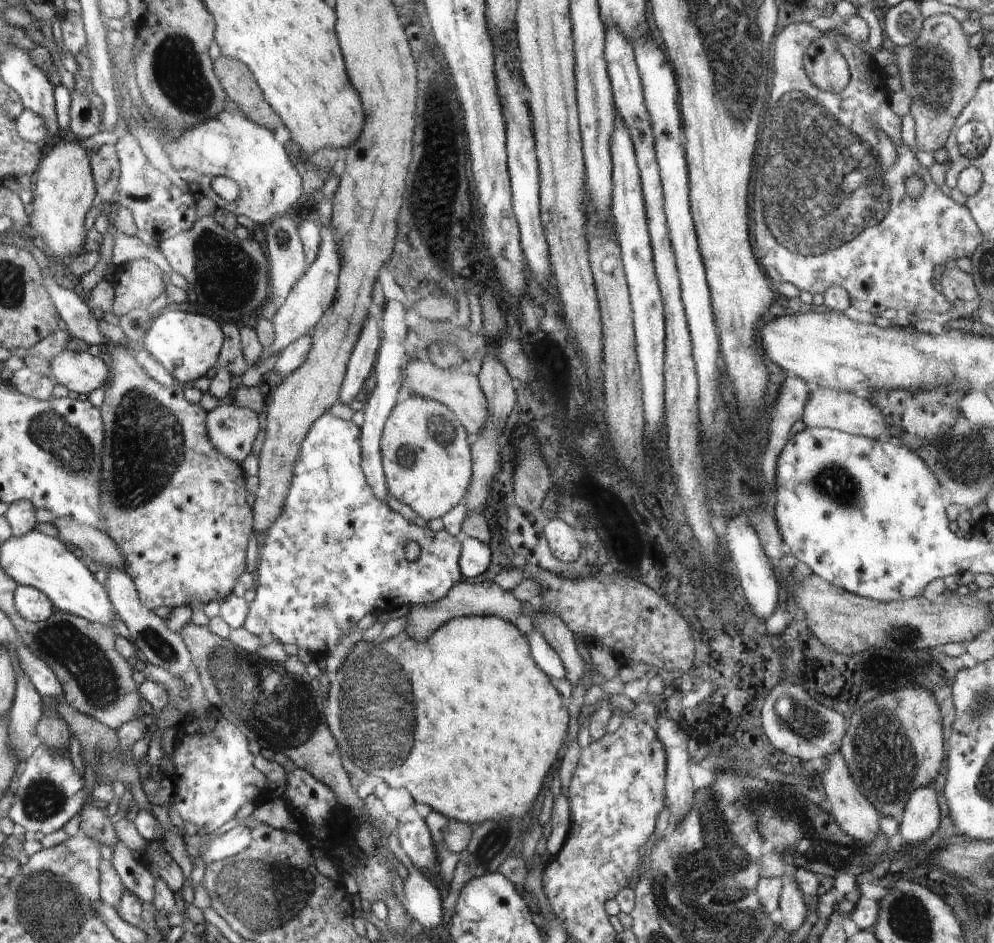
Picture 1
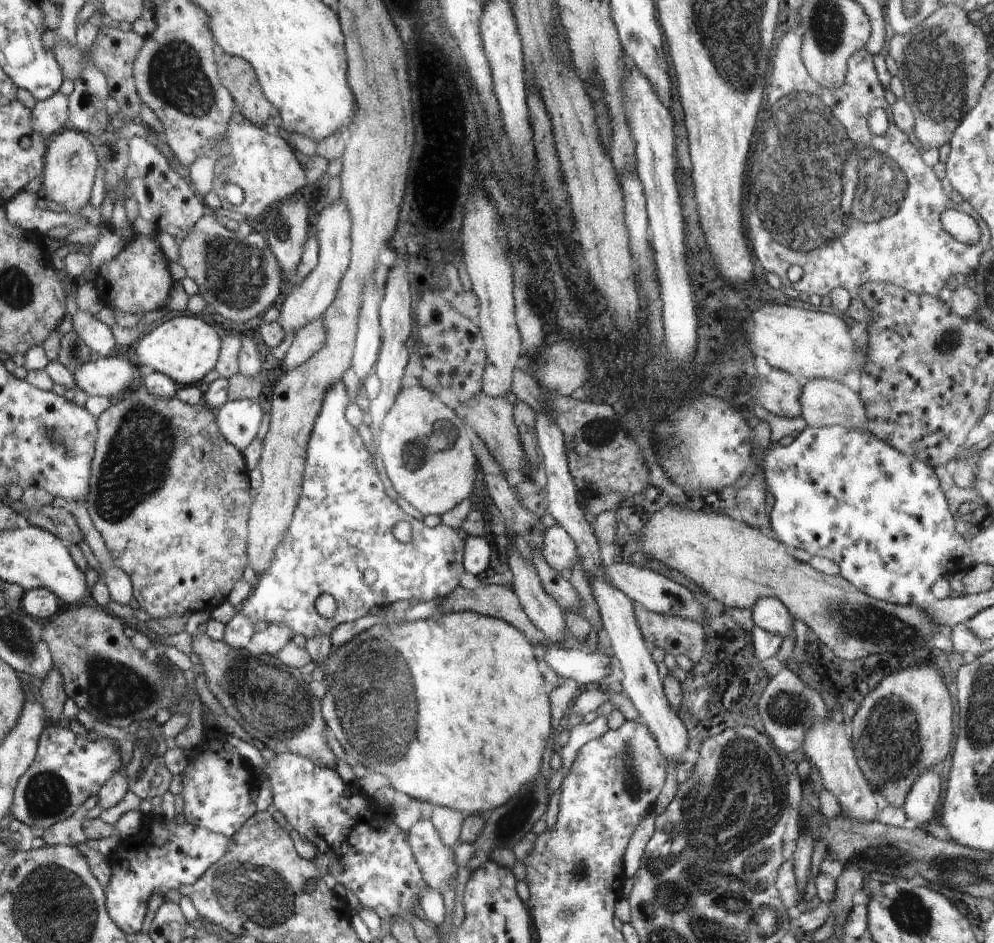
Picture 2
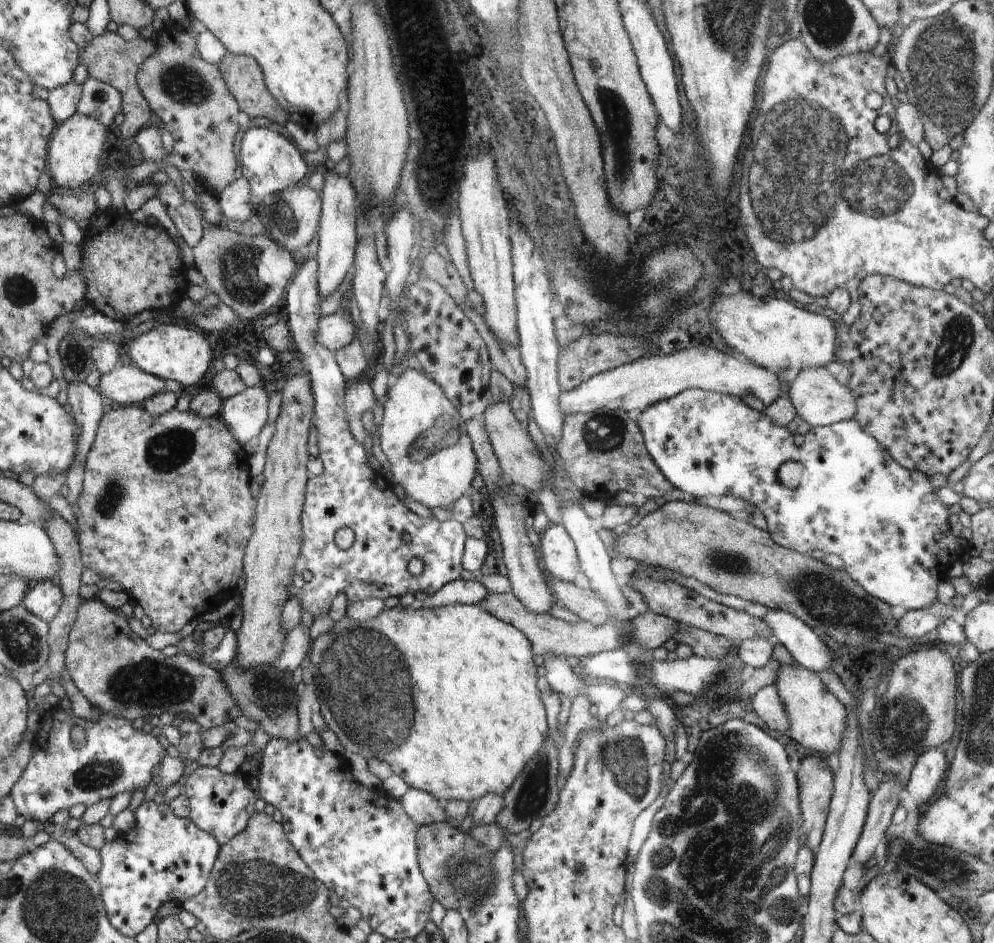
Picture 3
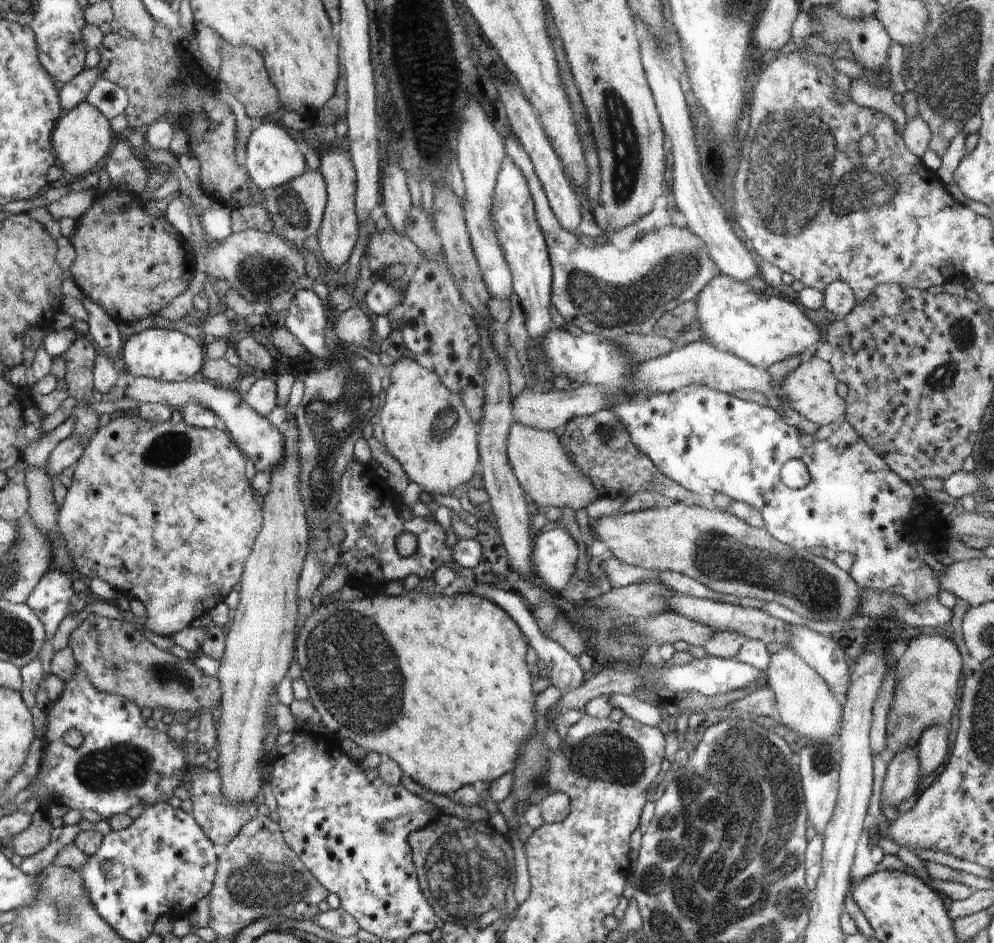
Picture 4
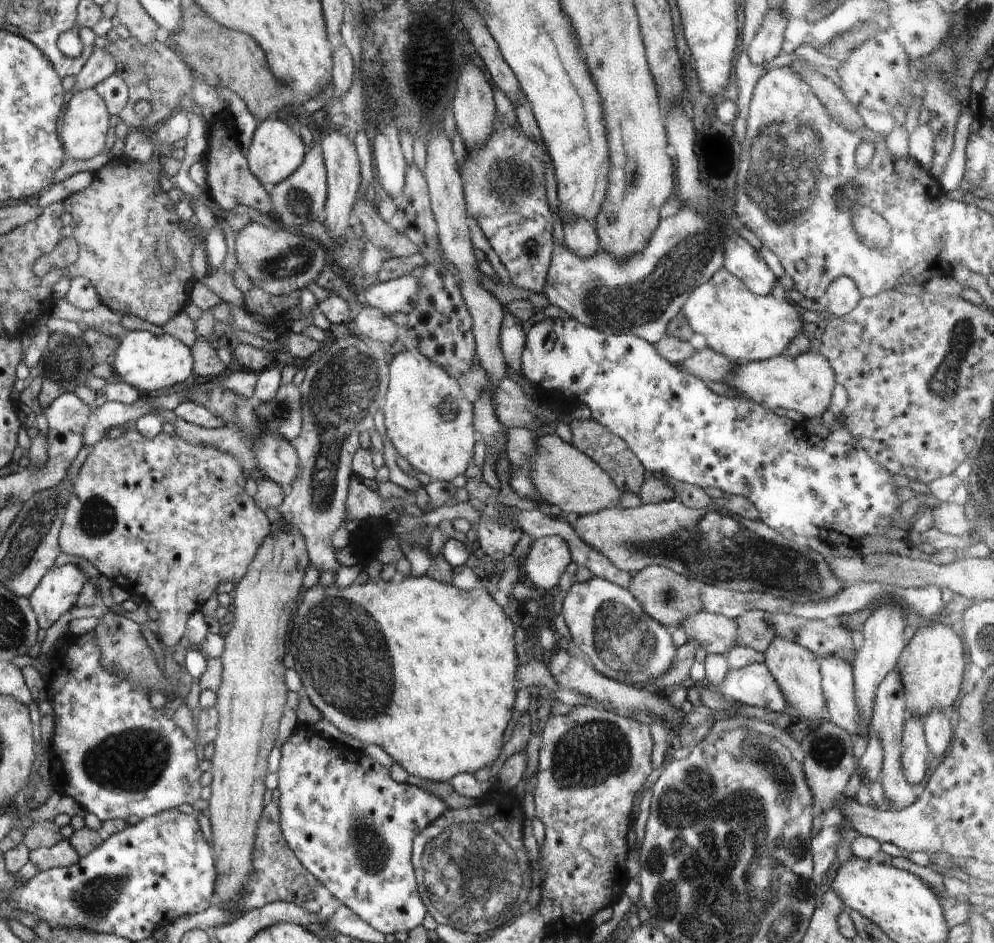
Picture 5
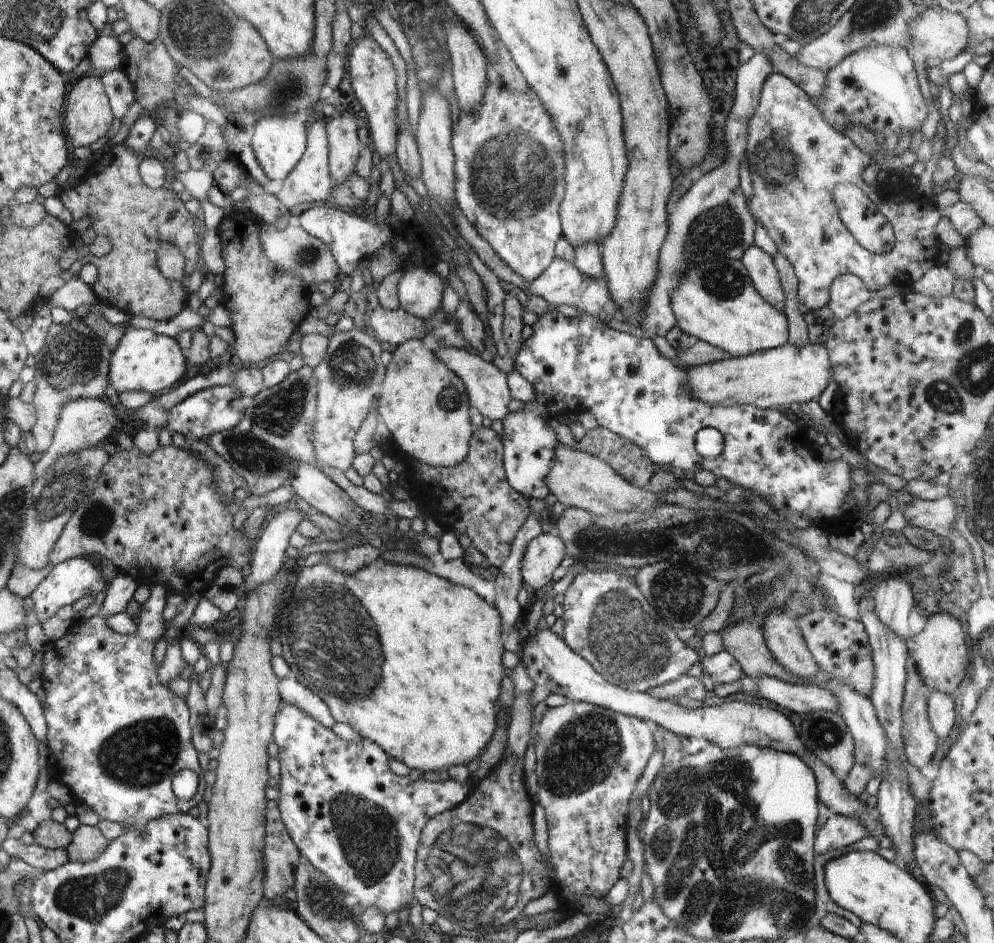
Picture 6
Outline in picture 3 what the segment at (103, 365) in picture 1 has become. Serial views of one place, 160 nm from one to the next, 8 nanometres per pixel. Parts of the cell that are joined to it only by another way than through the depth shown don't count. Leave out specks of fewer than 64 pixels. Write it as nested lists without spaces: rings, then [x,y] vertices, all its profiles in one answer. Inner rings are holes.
[[[121,362],[101,376],[98,390],[114,406],[142,406],[145,400],[167,391],[165,380],[140,370],[134,364],[123,366]]]

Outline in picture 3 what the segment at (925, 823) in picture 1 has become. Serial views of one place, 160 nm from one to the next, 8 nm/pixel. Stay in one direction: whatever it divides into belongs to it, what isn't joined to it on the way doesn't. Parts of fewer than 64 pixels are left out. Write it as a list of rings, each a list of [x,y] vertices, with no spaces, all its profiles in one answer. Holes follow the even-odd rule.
[[[932,747],[922,751],[914,763],[905,789],[916,800],[918,806],[932,798],[938,782],[946,773],[944,747]]]

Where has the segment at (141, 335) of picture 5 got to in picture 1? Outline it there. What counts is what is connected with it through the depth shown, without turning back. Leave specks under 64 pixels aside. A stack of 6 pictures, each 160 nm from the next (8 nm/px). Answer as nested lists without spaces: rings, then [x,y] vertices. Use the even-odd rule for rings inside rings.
[[[169,311],[160,314],[150,326],[150,330],[139,346],[145,348],[165,369],[170,376],[183,386],[202,378],[210,368],[217,365],[221,354],[224,334],[220,324],[208,315],[181,311]]]

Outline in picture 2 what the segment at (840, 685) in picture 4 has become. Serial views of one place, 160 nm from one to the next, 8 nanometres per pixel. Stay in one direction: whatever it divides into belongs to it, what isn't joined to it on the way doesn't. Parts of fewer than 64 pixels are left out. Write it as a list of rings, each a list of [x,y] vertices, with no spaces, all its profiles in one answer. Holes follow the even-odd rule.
[[[777,598],[760,599],[752,608],[754,626],[786,638],[793,632],[794,618]]]

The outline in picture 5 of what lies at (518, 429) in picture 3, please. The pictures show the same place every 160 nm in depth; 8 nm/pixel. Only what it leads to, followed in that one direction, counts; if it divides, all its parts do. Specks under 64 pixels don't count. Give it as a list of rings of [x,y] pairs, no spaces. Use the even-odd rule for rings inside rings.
[[[539,433],[531,463],[531,481],[542,501],[555,504],[564,512],[576,512],[578,515],[597,513],[616,507],[623,495],[603,468],[574,445],[562,441],[558,435],[545,436]]]

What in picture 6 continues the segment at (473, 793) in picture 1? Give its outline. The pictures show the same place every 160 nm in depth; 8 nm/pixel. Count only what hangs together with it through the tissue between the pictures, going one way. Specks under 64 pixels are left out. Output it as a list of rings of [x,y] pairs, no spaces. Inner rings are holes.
[[[378,558],[368,565],[363,565],[353,574],[343,573],[328,563],[317,563],[304,566],[303,563],[296,574],[296,583],[288,598],[279,610],[278,636],[282,644],[282,658],[290,667],[296,680],[313,692],[328,706],[335,722],[346,722],[364,738],[379,744],[390,758],[400,760],[412,769],[420,772],[446,769],[448,766],[466,765],[465,762],[476,758],[482,748],[488,744],[496,730],[496,716],[494,716],[494,702],[500,694],[500,680],[504,678],[502,666],[502,631],[500,615],[495,606],[486,604],[476,592],[462,585],[454,584],[434,571],[429,573],[424,569],[398,563],[387,563]]]

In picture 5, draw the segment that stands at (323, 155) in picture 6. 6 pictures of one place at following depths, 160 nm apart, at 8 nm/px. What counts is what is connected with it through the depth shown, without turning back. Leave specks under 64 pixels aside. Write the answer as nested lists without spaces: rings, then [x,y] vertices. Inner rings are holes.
[[[314,143],[310,152],[298,170],[288,179],[275,184],[270,190],[271,200],[277,210],[278,225],[290,230],[300,230],[301,226],[310,224],[312,220],[325,222],[325,204],[328,202],[328,172],[321,144]]]

